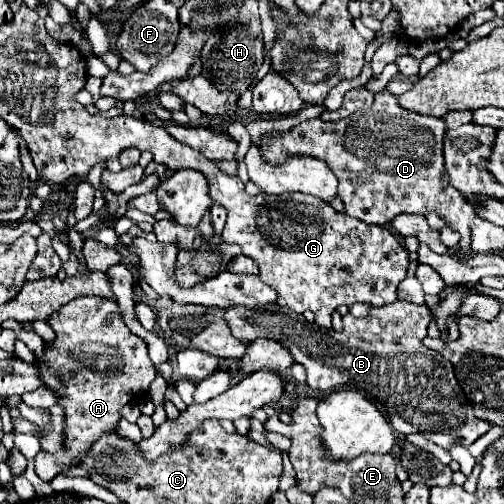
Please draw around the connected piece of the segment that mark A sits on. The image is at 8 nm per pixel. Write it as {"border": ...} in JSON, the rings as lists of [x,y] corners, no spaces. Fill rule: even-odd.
{"border":[[[73,299],[61,307],[61,311],[55,311],[47,323],[55,331],[55,339],[45,343],[43,365],[45,369],[57,371],[65,385],[63,395],[55,393],[57,405],[61,405],[65,413],[65,439],[61,451],[37,453],[35,473],[43,481],[51,481],[69,467],[79,467],[101,435],[117,433],[121,409],[147,393],[149,385],[157,377],[145,341],[127,329],[113,299]]]}

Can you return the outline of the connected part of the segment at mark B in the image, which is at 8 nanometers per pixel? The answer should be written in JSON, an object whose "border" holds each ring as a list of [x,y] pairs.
{"border":[[[395,301],[385,307],[375,307],[371,309],[365,317],[353,317],[345,315],[343,317],[343,331],[327,331],[321,329],[315,323],[309,323],[303,315],[297,315],[285,307],[279,305],[269,305],[269,307],[257,307],[257,311],[249,311],[249,307],[235,307],[227,309],[225,321],[229,323],[229,329],[233,335],[243,341],[251,343],[259,337],[267,337],[271,341],[277,341],[285,345],[295,363],[301,363],[307,371],[307,385],[313,391],[319,393],[329,393],[339,387],[351,387],[365,391],[369,397],[379,401],[381,405],[387,407],[387,417],[395,433],[401,435],[411,435],[411,433],[423,433],[423,435],[451,435],[451,443],[461,443],[469,447],[475,443],[481,435],[485,435],[491,429],[489,421],[481,421],[475,417],[473,407],[469,399],[465,399],[465,393],[461,391],[453,365],[437,351],[427,349],[421,341],[427,337],[427,327],[431,323],[427,305],[413,305],[409,301]]]}

